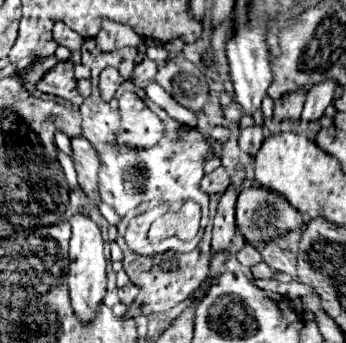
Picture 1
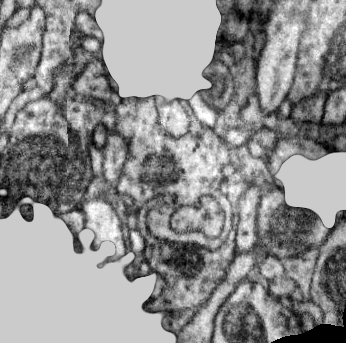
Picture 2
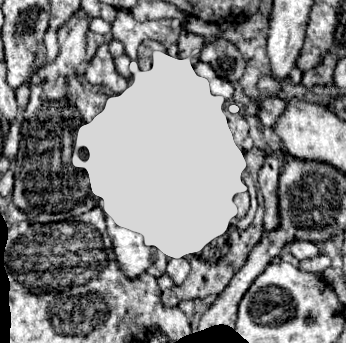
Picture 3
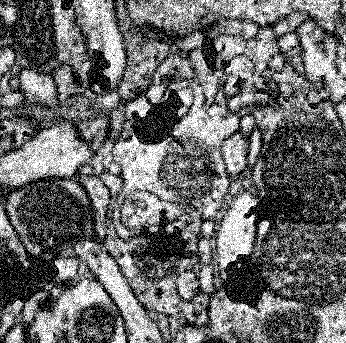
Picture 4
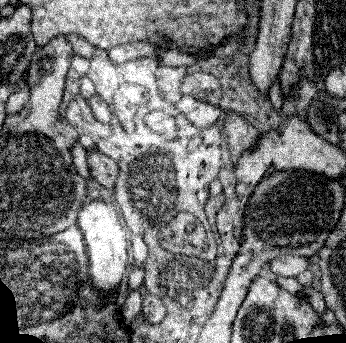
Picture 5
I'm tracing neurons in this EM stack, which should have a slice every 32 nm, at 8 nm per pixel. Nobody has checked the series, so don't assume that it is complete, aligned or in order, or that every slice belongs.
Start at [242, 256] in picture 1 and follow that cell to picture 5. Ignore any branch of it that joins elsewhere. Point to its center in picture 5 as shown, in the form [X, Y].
[289, 266]

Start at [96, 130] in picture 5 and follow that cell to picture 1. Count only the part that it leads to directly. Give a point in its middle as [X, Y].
[57, 81]

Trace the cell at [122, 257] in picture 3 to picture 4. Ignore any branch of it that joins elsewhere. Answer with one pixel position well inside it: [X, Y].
[235, 236]

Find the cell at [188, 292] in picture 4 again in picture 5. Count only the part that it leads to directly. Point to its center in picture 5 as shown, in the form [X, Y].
[154, 309]

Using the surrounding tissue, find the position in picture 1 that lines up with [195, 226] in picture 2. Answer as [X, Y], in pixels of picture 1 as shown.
[173, 228]

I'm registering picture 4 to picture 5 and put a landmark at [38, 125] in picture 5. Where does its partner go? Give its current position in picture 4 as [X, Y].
[294, 106]

